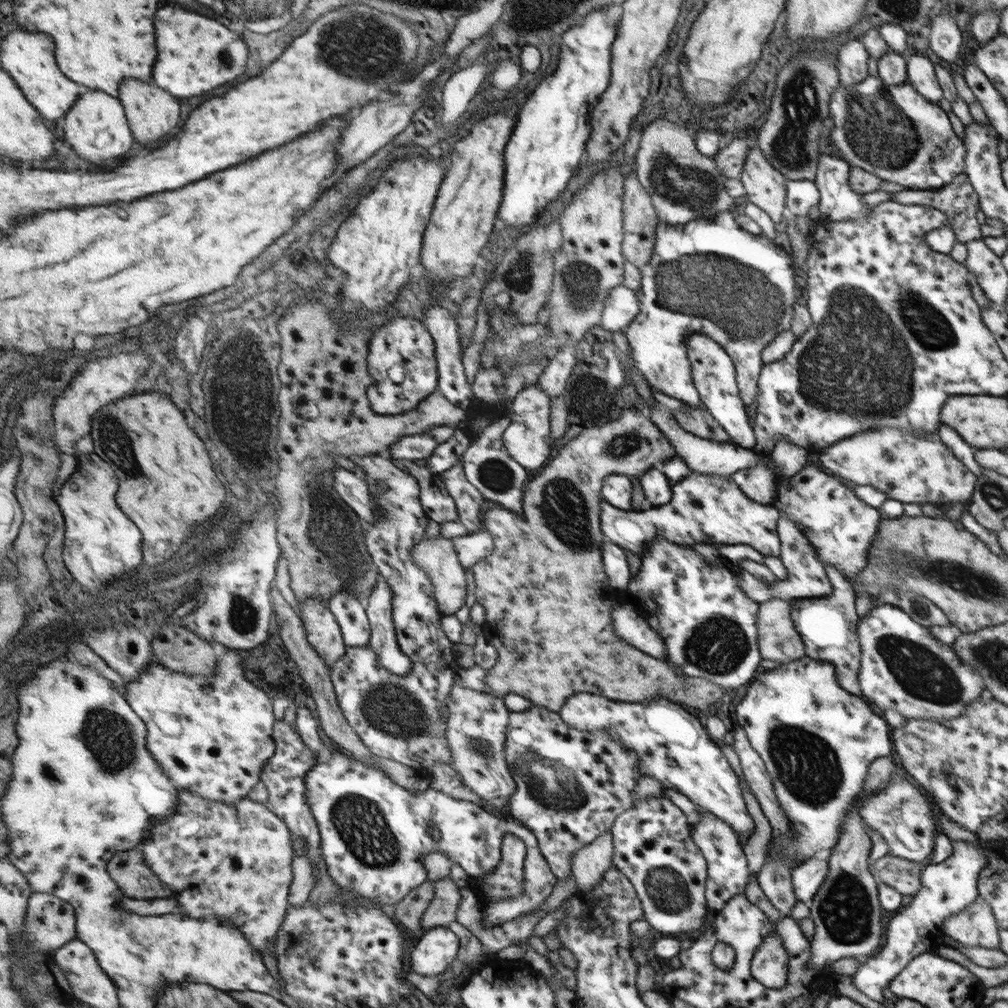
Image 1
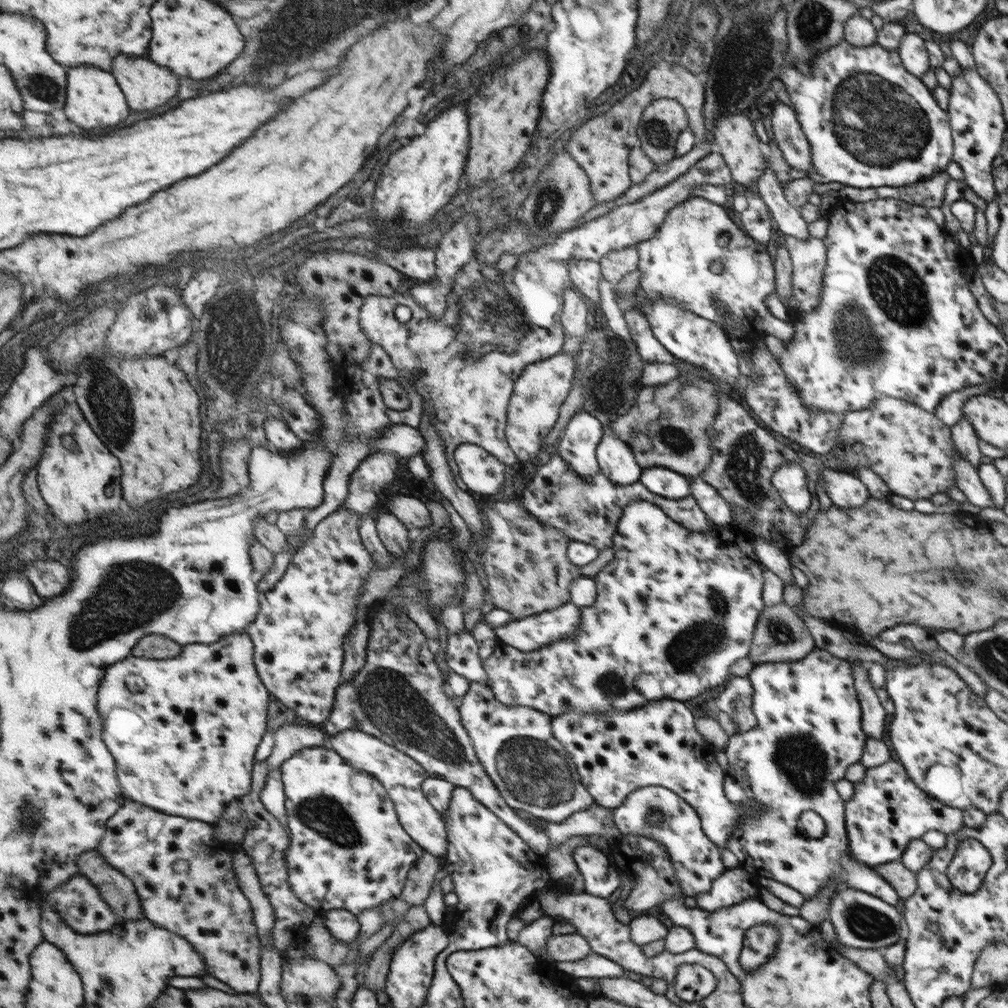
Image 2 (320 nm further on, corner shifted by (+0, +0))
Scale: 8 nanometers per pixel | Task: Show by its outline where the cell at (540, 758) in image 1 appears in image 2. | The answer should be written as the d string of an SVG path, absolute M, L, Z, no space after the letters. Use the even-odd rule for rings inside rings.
M485 681L468 685L468 690L460 698L458 709L460 723L471 738L478 760L511 808L525 810L539 820L561 822L573 812L585 810L591 803L595 803L580 783L580 775L567 749L553 736L551 716L531 707L501 704Z

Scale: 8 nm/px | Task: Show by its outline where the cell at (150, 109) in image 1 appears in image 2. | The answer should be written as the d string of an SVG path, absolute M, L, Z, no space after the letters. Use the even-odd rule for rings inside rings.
M122 54L113 61L112 68L111 72L119 82L120 88L124 90L129 106L133 110L143 112L143 110L159 108L159 106L167 104L171 98L175 98L179 92L179 76L171 68L159 66L159 64L149 62L145 58L135 58L135 56Z

